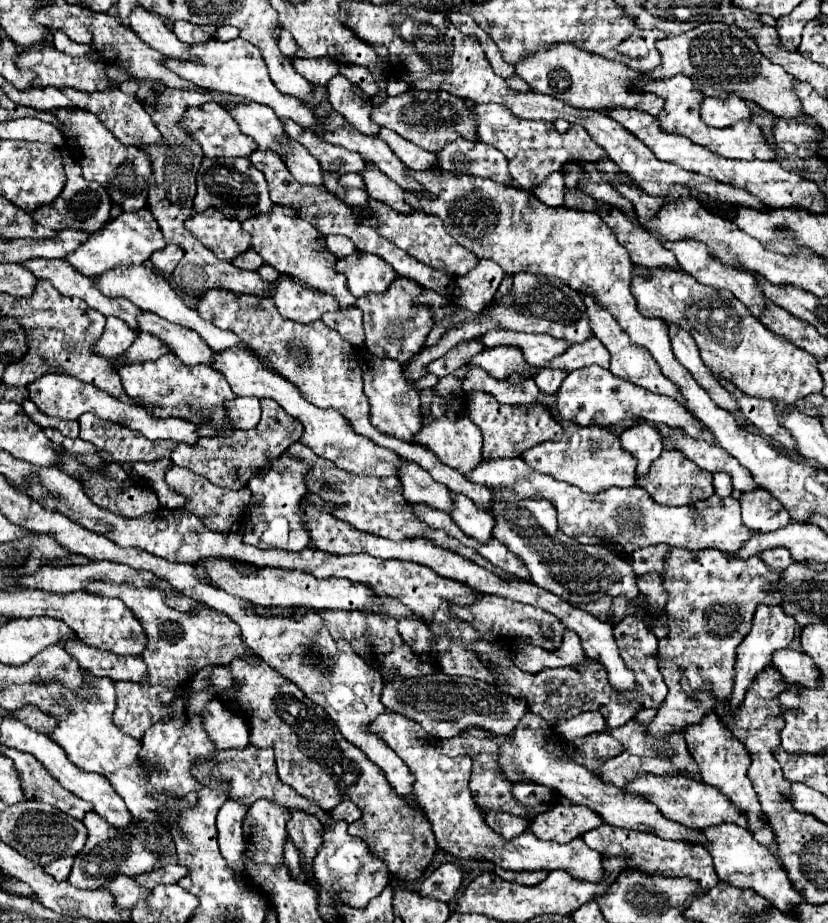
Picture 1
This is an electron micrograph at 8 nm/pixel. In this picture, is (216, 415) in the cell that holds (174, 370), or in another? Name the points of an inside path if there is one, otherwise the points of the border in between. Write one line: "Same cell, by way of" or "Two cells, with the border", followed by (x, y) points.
Same cell, by way of (189, 398)

